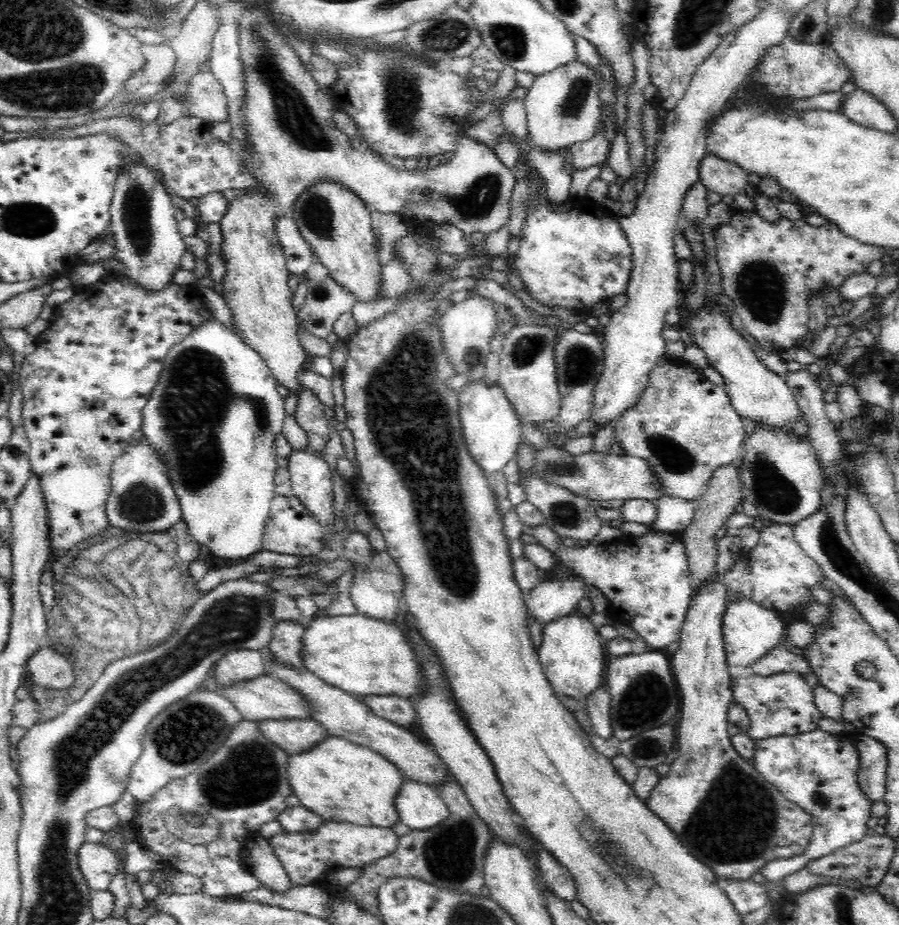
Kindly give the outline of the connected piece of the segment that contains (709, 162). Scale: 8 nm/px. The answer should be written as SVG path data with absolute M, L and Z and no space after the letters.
M708 153L701 161L699 180L708 191L718 193L722 197L732 198L734 195L745 193L749 173L734 162L721 160Z

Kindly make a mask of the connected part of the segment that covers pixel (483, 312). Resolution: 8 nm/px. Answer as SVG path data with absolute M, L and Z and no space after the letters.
M476 293L462 302L448 307L439 323L442 339L444 339L444 349L450 357L450 363L456 369L456 374L467 376L467 384L485 376L486 360L491 353L490 340L498 332L498 324L500 324L496 317L497 305L492 299Z

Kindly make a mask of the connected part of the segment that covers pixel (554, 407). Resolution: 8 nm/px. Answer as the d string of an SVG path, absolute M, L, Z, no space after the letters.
M516 325L505 336L499 355L498 383L512 403L518 421L540 426L558 420L561 410L560 391L556 376L555 346L560 331L550 326Z

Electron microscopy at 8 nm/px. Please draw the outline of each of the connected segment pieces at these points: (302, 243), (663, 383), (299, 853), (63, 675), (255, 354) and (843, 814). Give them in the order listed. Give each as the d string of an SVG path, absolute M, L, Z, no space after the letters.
M290 214L276 218L276 232L284 249L289 272L304 277L312 266L312 247L302 237L296 221Z
M669 360L663 366L656 365L649 374L646 388L638 402L628 408L615 423L615 441L626 455L647 460L651 471L661 480L663 496L696 500L706 492L708 481L718 467L738 463L745 453L744 424L732 406L725 387L716 386L703 372L698 372L696 367L684 362Z
M325 821L313 831L289 833L283 831L269 838L274 854L284 865L290 880L296 885L324 885L324 892L336 900L342 897L346 887L334 885L324 879L326 872L332 868L362 868L372 864L396 850L398 834L391 827L375 827L374 825L359 825L347 822Z
M43 645L27 662L30 680L36 686L49 690L68 690L76 680L74 668L62 654L56 653L50 645Z
M213 317L202 322L198 328L192 330L190 336L186 336L182 342L175 344L169 350L169 353L165 356L160 378L154 390L152 390L144 410L142 410L142 424L139 435L145 437L163 460L170 482L178 495L183 521L186 522L192 538L197 540L198 544L204 546L214 558L218 558L218 561L237 561L238 558L246 558L246 556L264 550L262 536L270 514L272 499L276 496L275 473L278 462L276 456L274 456L274 442L276 436L282 432L284 419L287 417L284 399L276 391L278 385L270 367L259 355L259 352L250 348L233 330L222 326L222 320Z
M818 728L796 736L780 735L756 740L751 762L756 771L773 784L784 798L810 814L813 826L806 852L792 858L770 860L760 868L760 872L770 882L782 881L785 876L804 869L812 860L858 842L869 834L866 824L871 818L872 802L864 796L858 784L860 755L848 736L837 736Z

